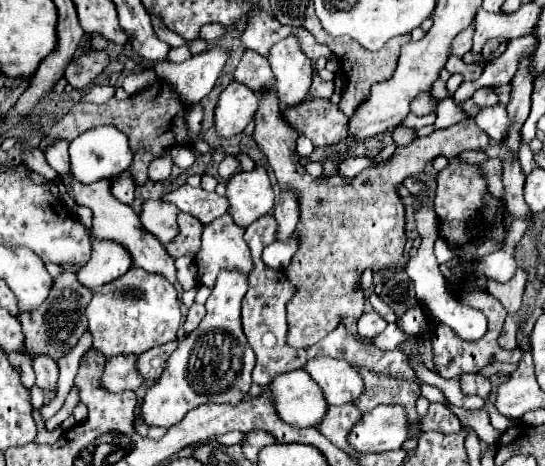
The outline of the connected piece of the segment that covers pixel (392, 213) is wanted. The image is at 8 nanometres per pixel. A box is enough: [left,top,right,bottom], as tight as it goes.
[254,90,490,349]

